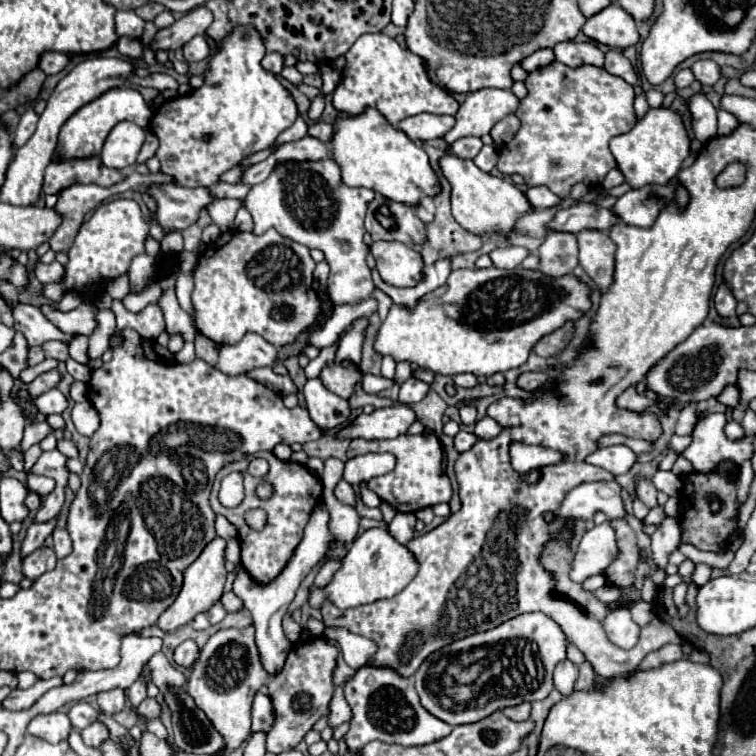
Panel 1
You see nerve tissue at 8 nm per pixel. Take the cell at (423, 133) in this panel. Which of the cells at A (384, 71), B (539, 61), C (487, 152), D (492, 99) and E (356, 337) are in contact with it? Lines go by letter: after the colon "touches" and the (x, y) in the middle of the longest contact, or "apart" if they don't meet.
A: touches (423, 112)
B: apart
C: apart
D: touches (451, 128)
E: apart

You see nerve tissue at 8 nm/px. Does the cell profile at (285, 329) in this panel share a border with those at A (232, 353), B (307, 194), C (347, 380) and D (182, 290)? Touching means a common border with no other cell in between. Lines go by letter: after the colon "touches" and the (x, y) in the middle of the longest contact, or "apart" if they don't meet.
A: touches (256, 334)
B: touches (283, 235)
C: apart
D: touches (191, 293)

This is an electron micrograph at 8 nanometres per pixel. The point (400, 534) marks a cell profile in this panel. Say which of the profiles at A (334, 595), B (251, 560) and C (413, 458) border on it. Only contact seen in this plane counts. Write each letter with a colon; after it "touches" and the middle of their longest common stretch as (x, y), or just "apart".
A: touches (394, 536)
B: apart
C: touches (406, 512)

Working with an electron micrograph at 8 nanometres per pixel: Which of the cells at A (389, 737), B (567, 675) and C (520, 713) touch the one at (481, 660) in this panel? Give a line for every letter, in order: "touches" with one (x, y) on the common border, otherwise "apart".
A: touches (426, 709)
B: touches (554, 671)
C: touches (517, 704)

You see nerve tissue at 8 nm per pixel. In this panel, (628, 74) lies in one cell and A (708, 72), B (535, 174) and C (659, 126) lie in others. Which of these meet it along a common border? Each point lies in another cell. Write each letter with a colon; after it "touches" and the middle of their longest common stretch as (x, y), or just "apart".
A: apart
B: touches (618, 76)
C: apart

